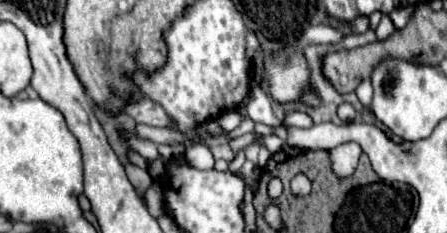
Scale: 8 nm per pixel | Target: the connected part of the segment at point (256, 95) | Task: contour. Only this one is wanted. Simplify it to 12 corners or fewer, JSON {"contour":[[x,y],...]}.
{"contour":[[259,86],[251,88],[247,118],[277,126],[269,98]]}

